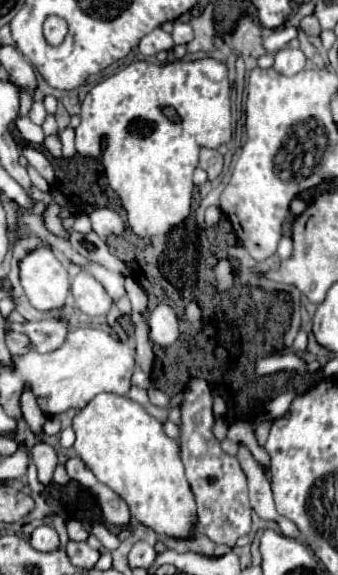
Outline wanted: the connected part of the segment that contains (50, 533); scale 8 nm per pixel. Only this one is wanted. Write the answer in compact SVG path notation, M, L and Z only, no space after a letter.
M41 525L41 527L33 529L29 543L37 551L55 551L55 549L59 549L59 535L53 527Z

